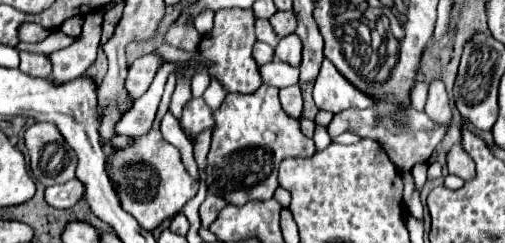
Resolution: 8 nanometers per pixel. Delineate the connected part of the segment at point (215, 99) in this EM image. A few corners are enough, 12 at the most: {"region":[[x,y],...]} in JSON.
{"region":[[211,78],[203,100],[211,110],[217,110],[227,96],[223,86]]}

